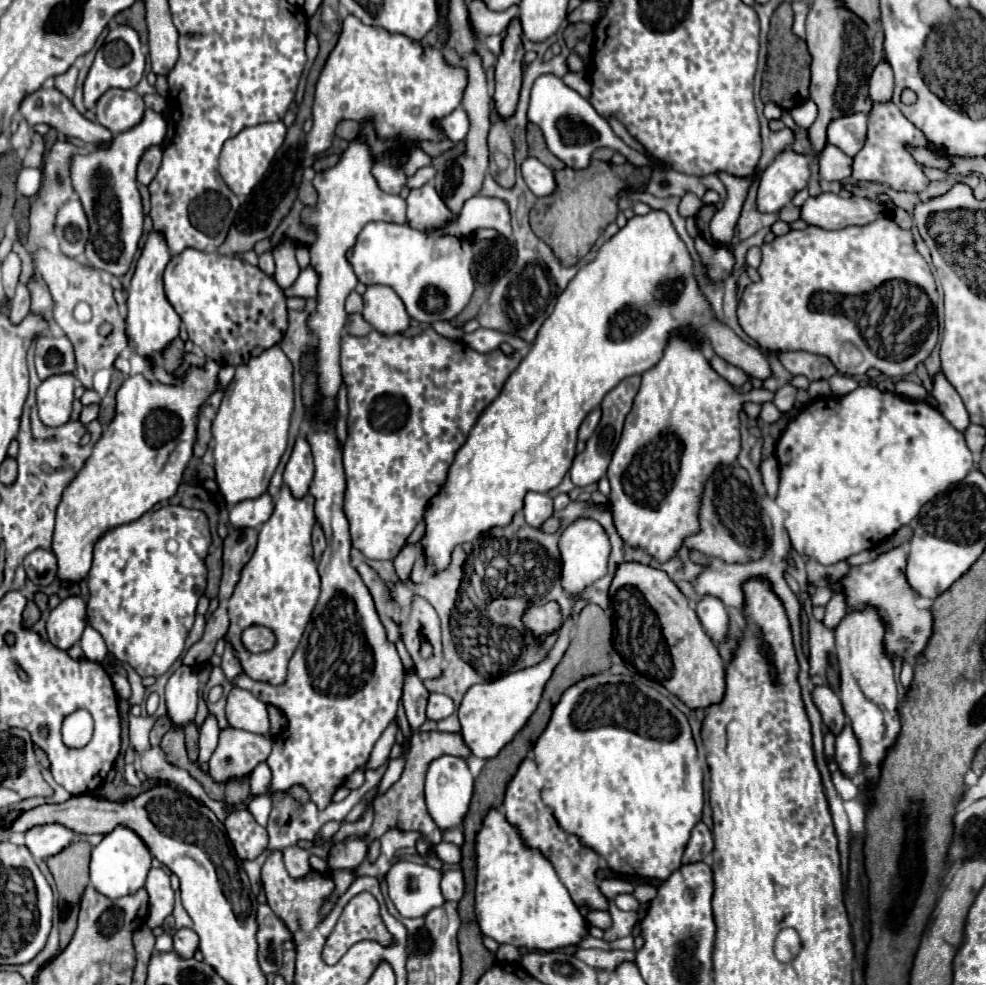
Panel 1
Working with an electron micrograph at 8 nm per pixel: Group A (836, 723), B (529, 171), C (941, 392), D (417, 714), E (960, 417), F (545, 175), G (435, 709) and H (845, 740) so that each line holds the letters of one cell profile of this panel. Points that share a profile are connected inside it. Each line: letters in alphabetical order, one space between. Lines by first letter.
A
B F
C E
D
G
H

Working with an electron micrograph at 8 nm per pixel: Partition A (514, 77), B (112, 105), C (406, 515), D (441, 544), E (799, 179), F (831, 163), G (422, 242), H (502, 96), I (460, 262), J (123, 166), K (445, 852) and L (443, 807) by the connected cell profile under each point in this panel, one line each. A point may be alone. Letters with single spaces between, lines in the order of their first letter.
A H
B
C
D
E
F
G I
J
K
L

